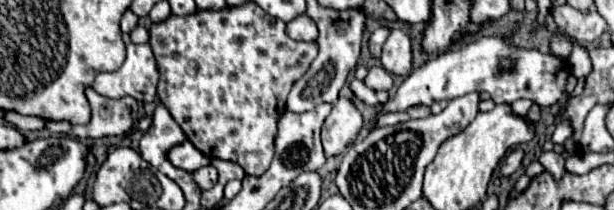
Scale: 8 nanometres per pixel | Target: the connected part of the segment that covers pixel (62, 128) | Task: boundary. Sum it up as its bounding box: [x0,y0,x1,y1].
[45,87,138,139]

